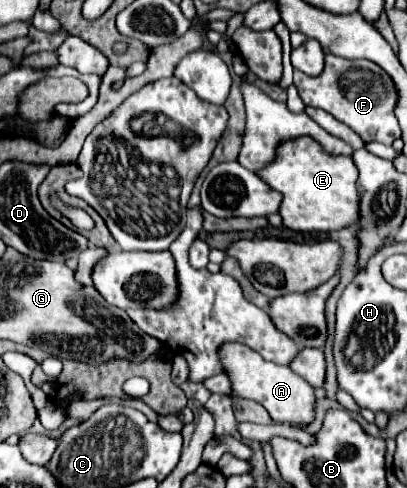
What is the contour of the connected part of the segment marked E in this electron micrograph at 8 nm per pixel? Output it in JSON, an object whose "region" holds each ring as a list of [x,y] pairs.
{"region":[[[301,138],[299,142],[291,142],[279,158],[263,170],[263,174],[257,174],[263,178],[273,190],[279,190],[283,194],[283,206],[279,210],[283,224],[297,232],[337,232],[347,226],[353,226],[359,222],[359,192],[357,192],[357,166],[351,158],[331,158],[331,154],[323,154],[311,138]]]}

